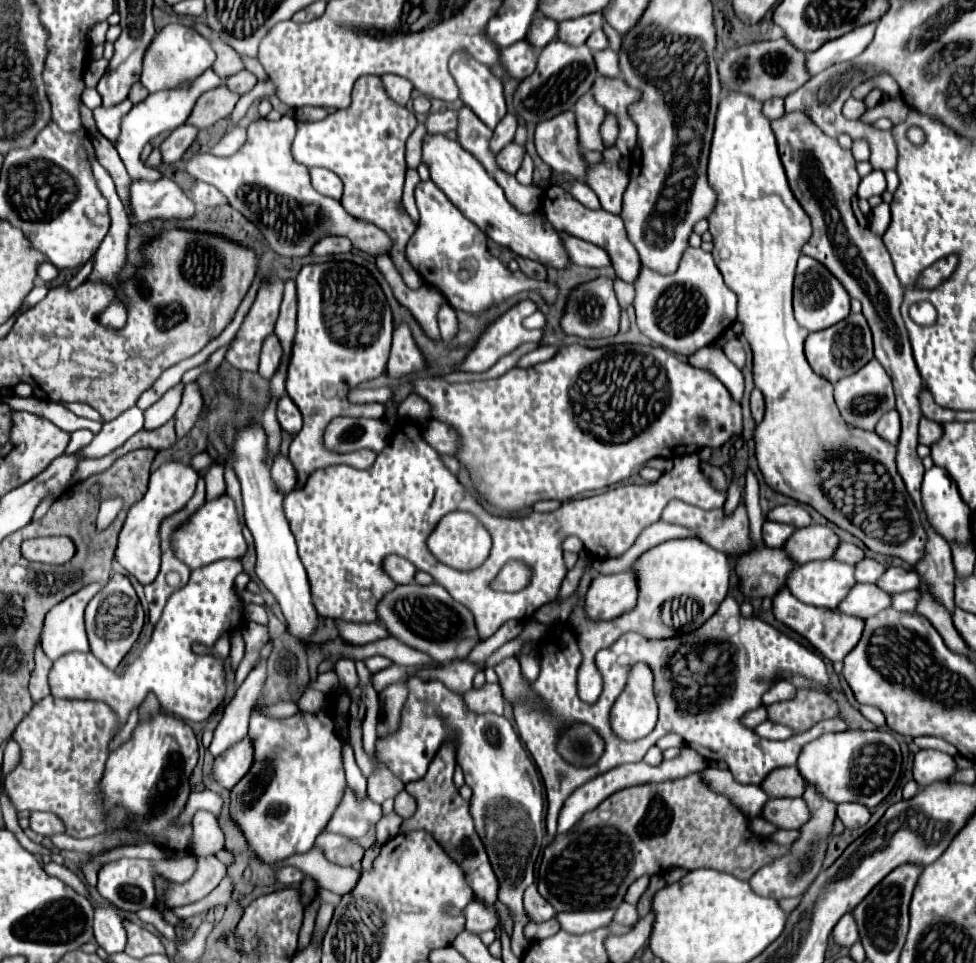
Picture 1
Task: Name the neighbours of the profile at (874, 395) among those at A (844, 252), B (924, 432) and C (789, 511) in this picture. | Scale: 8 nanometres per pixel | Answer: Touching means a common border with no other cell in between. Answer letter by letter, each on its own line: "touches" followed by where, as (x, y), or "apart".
A: touches (889, 377)
B: apart
C: apart

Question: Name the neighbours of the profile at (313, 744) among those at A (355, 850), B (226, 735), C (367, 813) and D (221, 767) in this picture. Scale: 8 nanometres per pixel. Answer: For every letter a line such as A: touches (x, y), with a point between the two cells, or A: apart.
A: touches (316, 837)
B: touches (248, 721)
C: touches (341, 800)
D: touches (251, 764)

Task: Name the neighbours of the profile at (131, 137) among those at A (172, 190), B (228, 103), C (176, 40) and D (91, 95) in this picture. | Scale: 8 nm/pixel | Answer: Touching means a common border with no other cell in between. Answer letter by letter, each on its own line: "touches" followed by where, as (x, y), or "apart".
A: touches (147, 180)
B: touches (199, 97)
C: touches (166, 89)
D: apart

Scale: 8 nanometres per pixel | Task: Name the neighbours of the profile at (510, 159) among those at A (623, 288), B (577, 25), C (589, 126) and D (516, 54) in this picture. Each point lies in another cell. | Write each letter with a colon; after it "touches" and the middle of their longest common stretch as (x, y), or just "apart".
A: apart
B: apart
C: apart
D: apart

